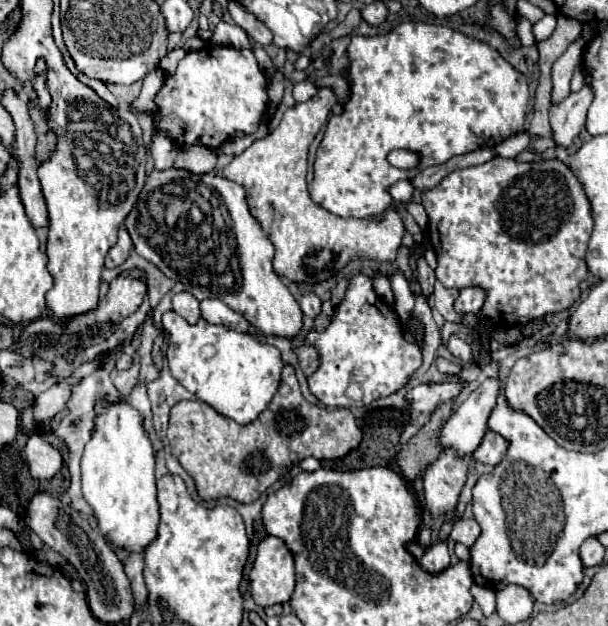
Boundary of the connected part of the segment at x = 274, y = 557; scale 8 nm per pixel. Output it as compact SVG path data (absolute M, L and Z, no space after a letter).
M265 537L249 575L251 597L261 607L289 601L295 589L295 561L279 537Z

